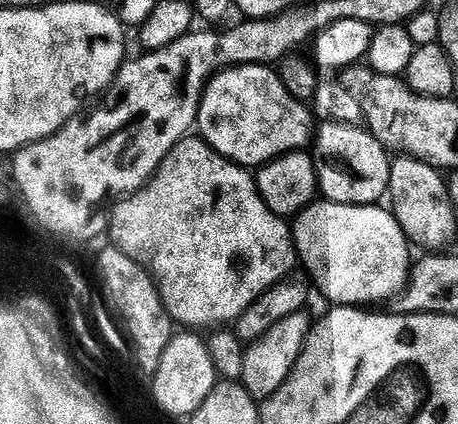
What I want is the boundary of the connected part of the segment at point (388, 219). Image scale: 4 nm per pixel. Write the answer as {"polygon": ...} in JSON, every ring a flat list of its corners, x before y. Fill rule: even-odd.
{"polygon":[[316,200,298,214,293,225,293,236,298,260,309,274,314,288,320,289,335,305,375,307,378,301,387,303,407,287,413,266,412,246,404,235,399,220,390,208,374,205,339,205,336,201]]}

